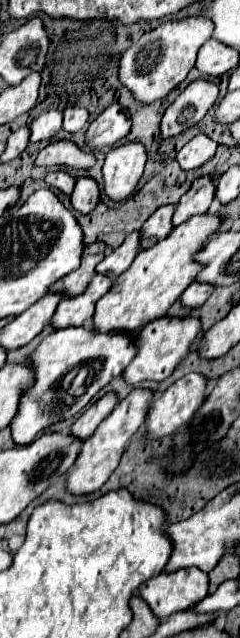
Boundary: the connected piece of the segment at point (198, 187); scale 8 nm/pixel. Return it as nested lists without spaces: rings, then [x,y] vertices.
[[[210,174],[196,178],[194,184],[190,186],[190,190],[176,204],[174,226],[186,222],[192,214],[204,214],[210,208],[214,194],[216,194],[216,186],[214,186],[214,178]]]

